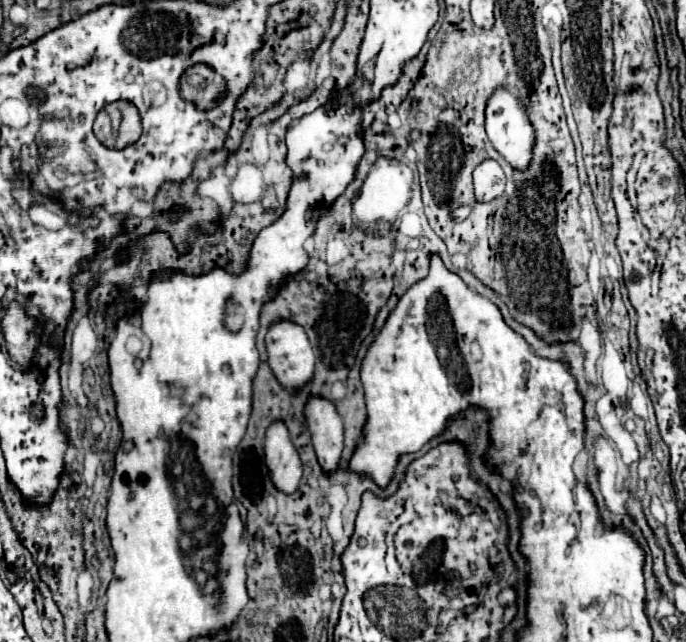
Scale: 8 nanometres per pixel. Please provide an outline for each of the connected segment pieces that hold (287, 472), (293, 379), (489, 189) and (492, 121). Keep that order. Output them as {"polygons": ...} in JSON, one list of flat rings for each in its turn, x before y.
{"polygons":[[[277,419,265,433,265,463,271,471,273,483,283,493,293,493,299,487,303,463,291,441,285,421]],[[285,319,271,323,265,345,269,367,281,385,299,389,313,377,315,353,301,325]],[[493,159,483,161,475,169,473,181,475,181,475,197,477,197,477,201,491,201,493,197,499,197,503,193,503,189,505,189,503,169]],[[497,89,493,97,487,103,485,109,485,129,487,137,493,143,493,147,517,169,525,169,531,161,531,147,533,147,533,127,525,123,525,109,521,109,521,103,517,97,505,89]]]}

